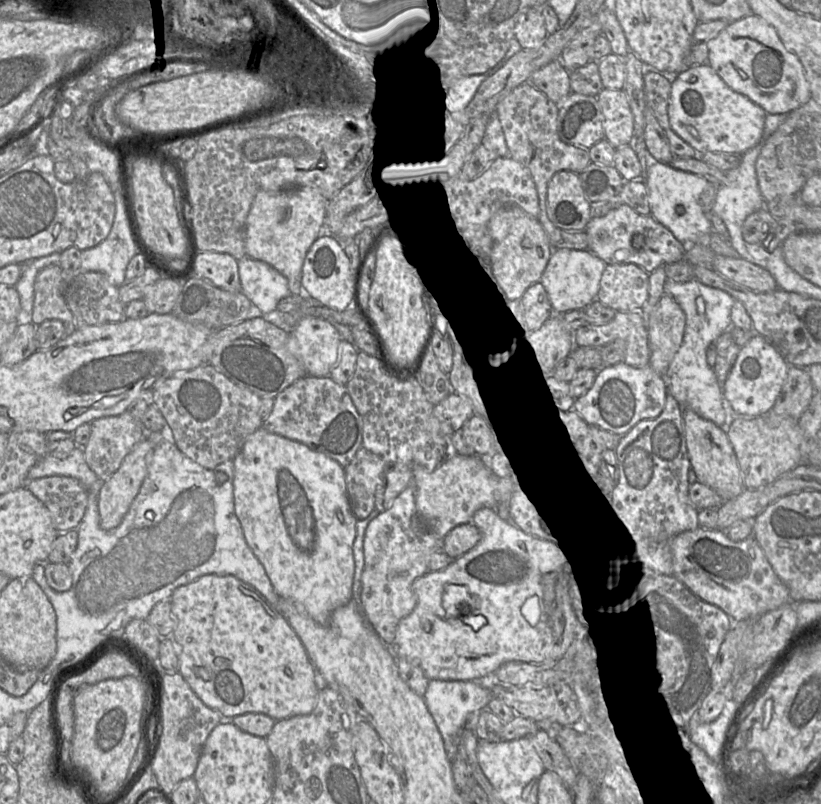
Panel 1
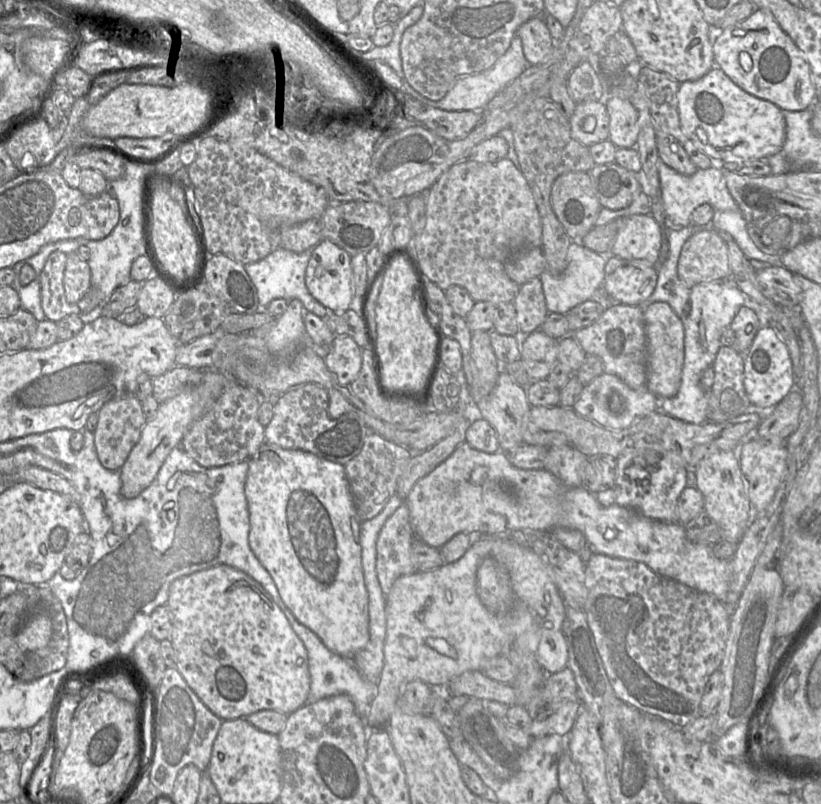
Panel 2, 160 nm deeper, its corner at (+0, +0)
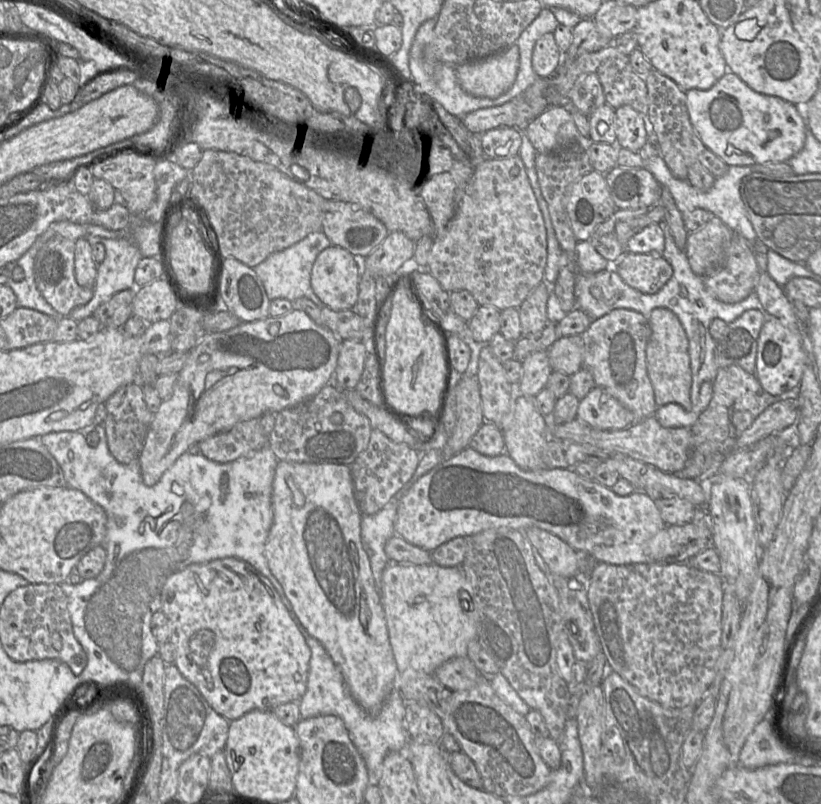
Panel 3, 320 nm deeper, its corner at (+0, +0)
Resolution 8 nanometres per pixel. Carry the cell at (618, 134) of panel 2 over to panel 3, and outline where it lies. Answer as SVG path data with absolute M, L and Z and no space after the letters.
M622 105L615 109L615 130L618 148L638 152L651 141L646 115L642 115L630 105Z

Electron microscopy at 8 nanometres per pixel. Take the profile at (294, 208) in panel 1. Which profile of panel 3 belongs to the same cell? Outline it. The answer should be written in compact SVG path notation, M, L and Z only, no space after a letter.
M292 309L284 316L269 316L256 321L242 322L239 326L224 332L206 333L203 338L188 352L188 357L182 370L178 373L171 396L162 400L158 410L153 414L143 449L138 456L144 484L146 486L154 485L163 473L172 466L176 459L183 453L187 452L188 448L193 444L198 444L208 437L228 431L239 422L253 418L260 418L260 416L265 413L278 413L285 408L298 405L313 397L322 389L322 387L333 381L342 341L343 340L340 340L331 330L323 325L316 324L309 315L298 309Z

